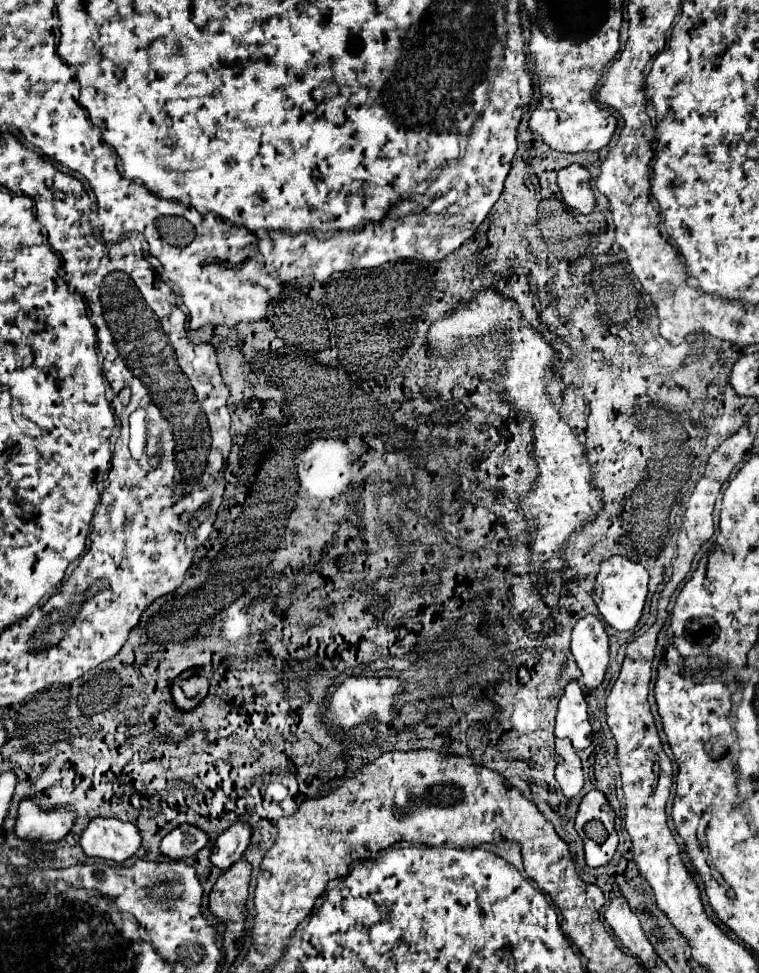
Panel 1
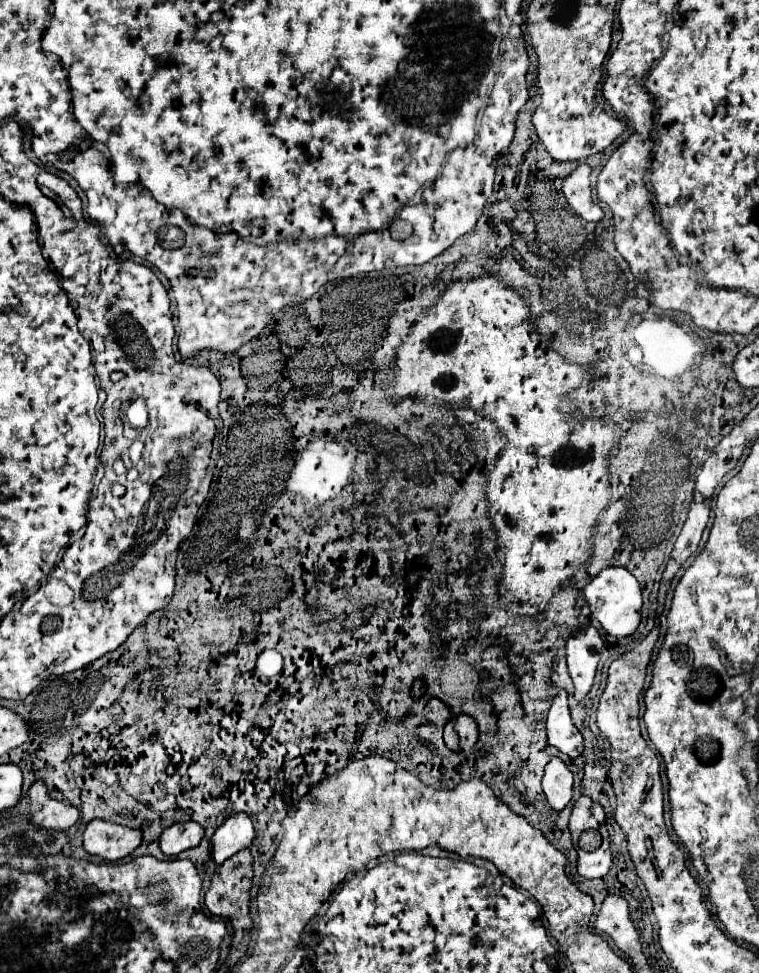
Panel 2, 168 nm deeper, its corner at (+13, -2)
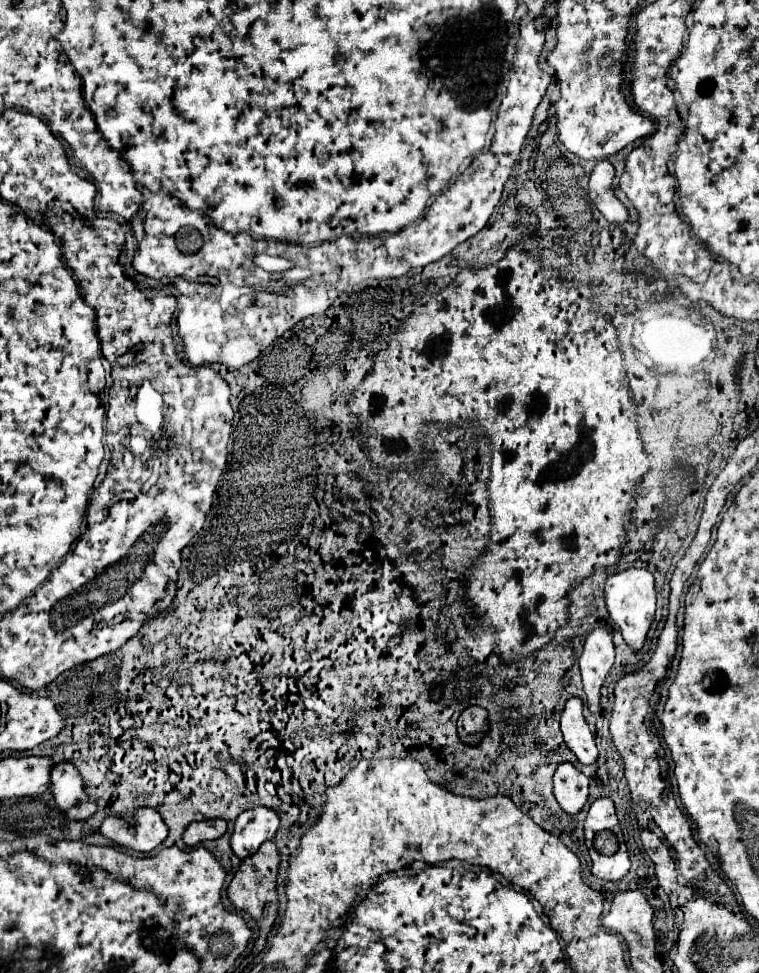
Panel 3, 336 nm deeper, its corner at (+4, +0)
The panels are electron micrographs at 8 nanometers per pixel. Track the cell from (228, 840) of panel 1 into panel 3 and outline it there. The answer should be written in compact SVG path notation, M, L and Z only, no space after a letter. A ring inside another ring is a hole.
M254 807L236 819L230 845L240 859L246 859L258 851L264 841L276 837L280 827L280 817L268 807Z

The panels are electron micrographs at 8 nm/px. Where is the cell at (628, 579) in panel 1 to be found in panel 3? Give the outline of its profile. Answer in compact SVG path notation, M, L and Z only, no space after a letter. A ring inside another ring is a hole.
M626 569L608 577L606 581L606 605L610 611L610 619L620 627L624 641L632 647L632 651L640 651L646 633L652 625L654 611L656 611L656 589L654 589L654 575L646 569Z

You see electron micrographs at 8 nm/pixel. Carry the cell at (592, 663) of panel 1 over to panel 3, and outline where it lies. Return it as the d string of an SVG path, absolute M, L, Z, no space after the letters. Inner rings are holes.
M594 629L584 643L580 655L580 671L584 691L588 695L588 709L592 713L600 711L600 687L614 665L614 643L606 629Z

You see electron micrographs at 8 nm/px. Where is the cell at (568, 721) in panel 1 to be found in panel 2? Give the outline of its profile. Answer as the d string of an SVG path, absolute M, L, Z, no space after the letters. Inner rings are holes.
M561 689L553 699L553 705L547 715L547 737L549 745L557 747L561 753L569 755L571 759L579 757L583 751L583 737L579 729L573 725L569 715L567 691Z

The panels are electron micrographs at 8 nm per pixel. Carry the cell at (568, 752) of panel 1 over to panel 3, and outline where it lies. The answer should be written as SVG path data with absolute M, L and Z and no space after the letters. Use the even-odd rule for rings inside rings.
M560 763L554 773L554 795L566 813L576 815L588 801L588 779L572 763Z

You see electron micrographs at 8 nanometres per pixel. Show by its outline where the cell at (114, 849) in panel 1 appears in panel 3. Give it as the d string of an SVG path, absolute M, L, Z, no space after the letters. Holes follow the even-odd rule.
M142 807L142 819L126 821L120 817L106 817L102 827L102 835L118 843L120 847L128 847L140 853L150 853L168 837L168 827L160 813L150 807Z

